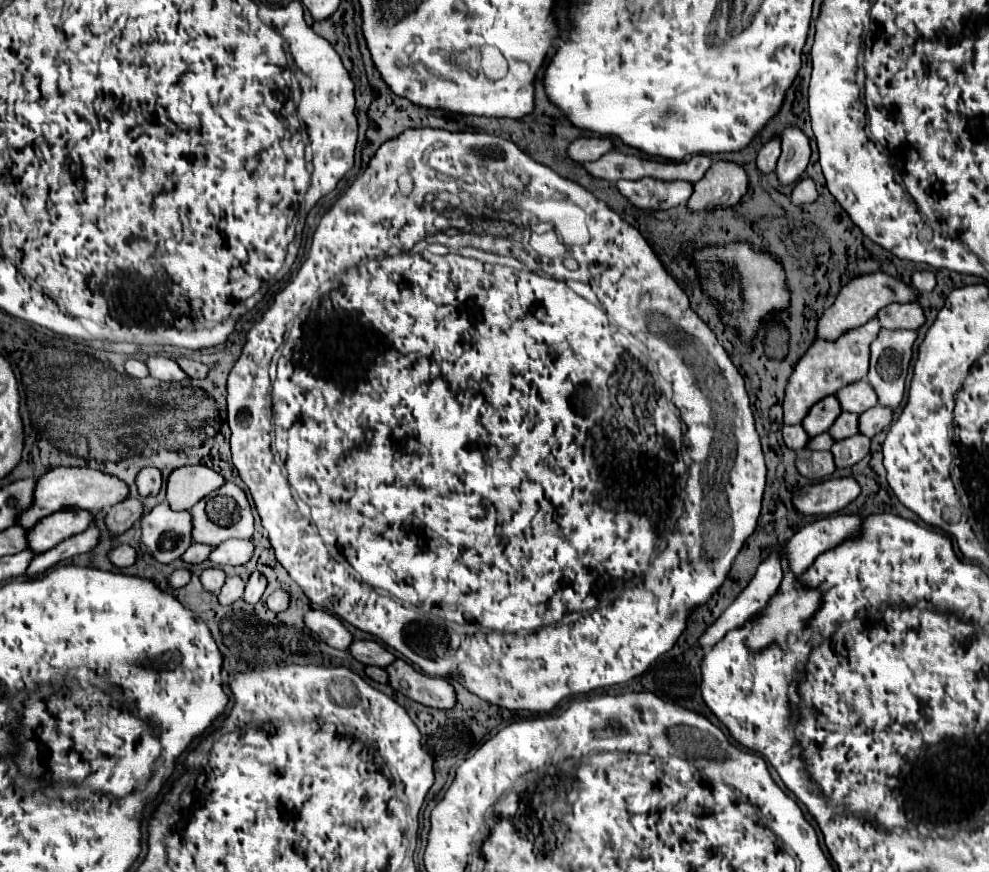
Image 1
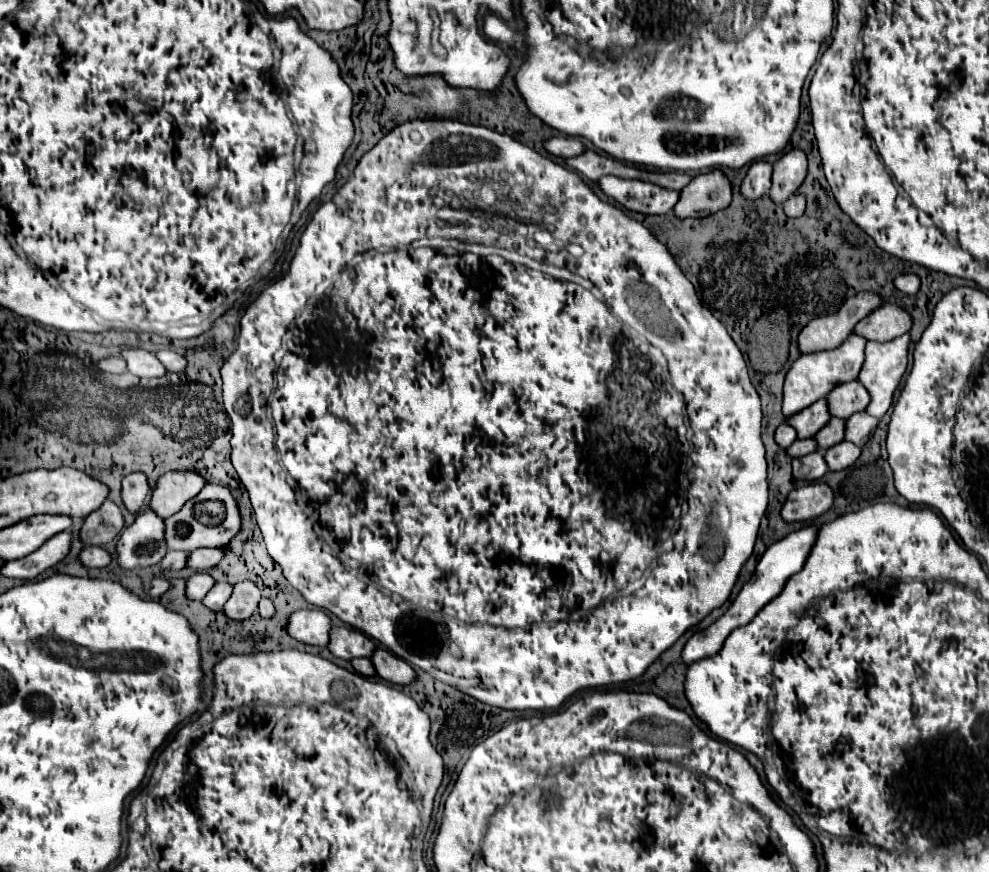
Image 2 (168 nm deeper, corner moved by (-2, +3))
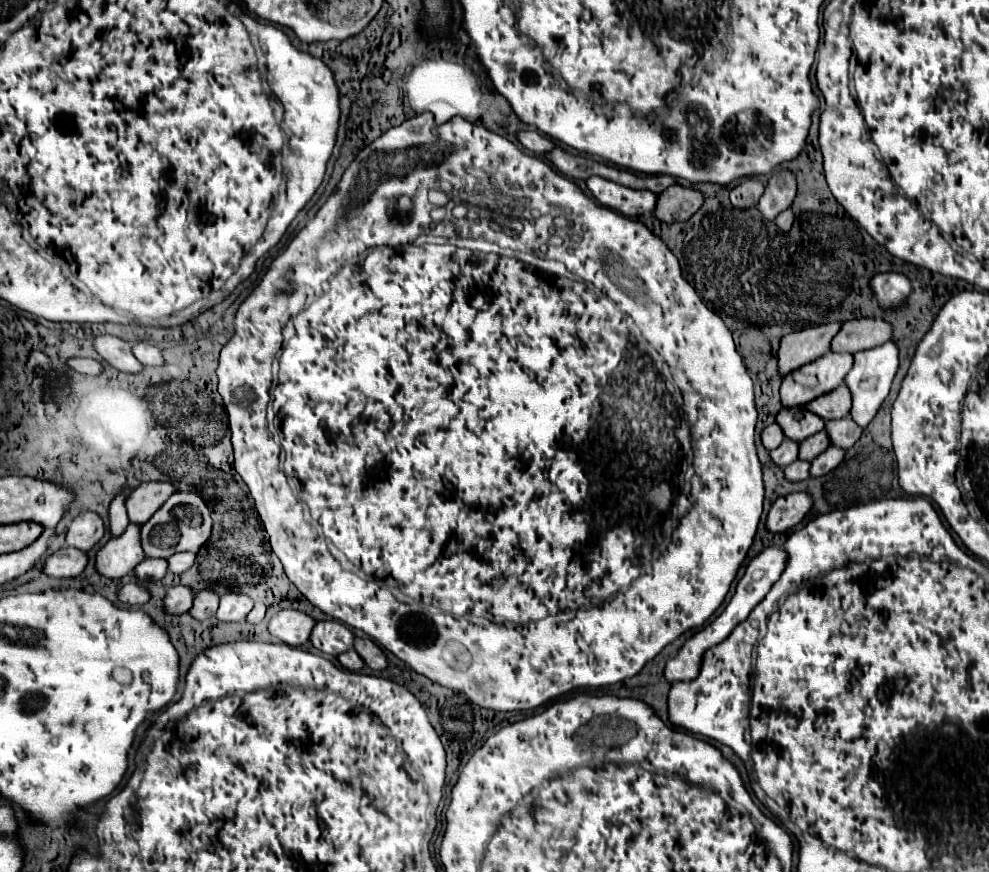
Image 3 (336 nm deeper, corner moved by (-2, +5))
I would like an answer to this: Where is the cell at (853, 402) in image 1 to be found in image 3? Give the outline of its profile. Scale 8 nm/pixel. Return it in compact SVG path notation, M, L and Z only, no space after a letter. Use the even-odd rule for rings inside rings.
M842 384L836 390L818 396L816 400L808 402L804 406L806 410L818 414L822 420L834 420L834 418L844 418L850 414L850 392L848 388Z

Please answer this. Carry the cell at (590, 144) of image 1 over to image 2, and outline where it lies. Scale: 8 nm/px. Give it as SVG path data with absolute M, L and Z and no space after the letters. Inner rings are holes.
M550 138L544 142L544 148L562 158L572 158L586 152L586 146L578 138Z

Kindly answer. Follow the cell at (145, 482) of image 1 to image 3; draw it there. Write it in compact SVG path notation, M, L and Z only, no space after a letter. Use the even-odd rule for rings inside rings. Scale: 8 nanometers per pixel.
M118 494L110 508L108 508L108 528L110 528L110 536L116 538L124 532L124 528L130 524L128 522L128 516L126 516L126 508L124 508L124 500L126 500L126 494Z

